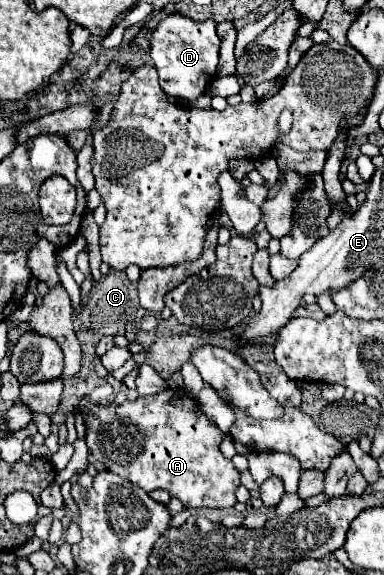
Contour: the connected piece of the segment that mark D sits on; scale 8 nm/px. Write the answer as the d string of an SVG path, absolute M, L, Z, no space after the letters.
M166 16L152 34L150 56L158 70L160 88L174 98L194 100L206 94L210 82L216 76L220 38L216 34L216 22L194 22L186 16Z

